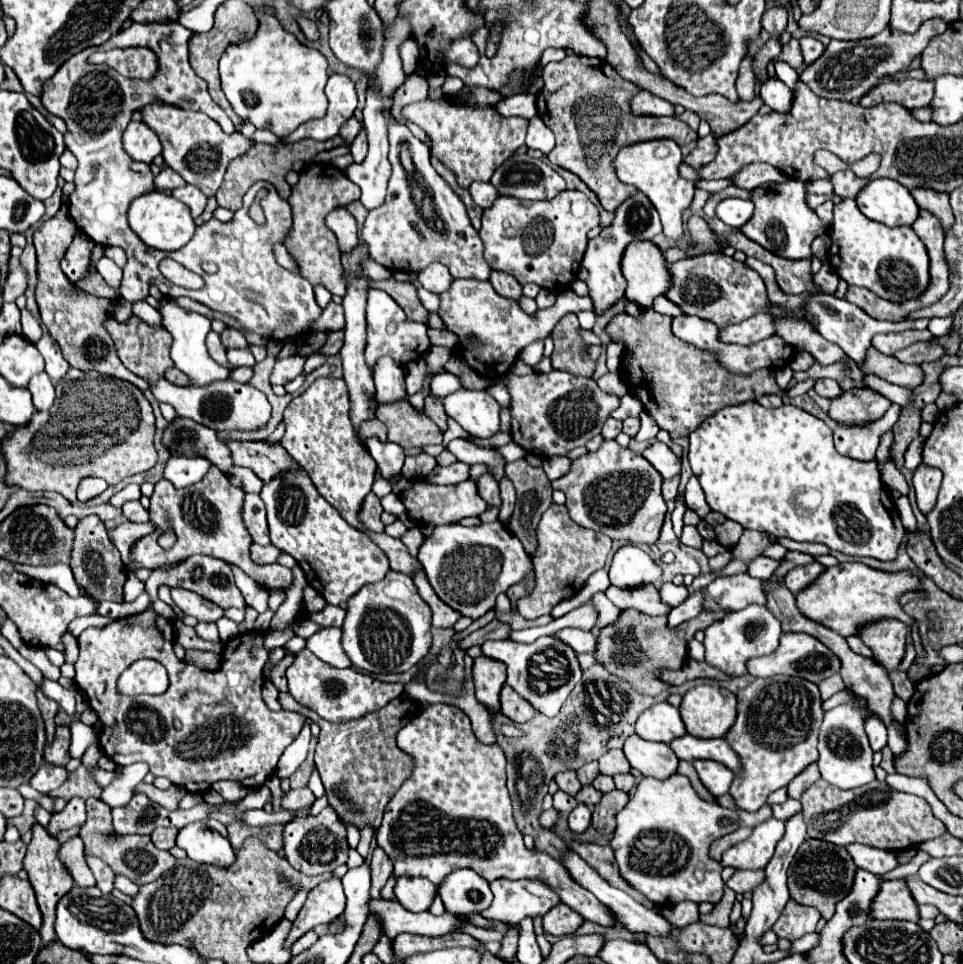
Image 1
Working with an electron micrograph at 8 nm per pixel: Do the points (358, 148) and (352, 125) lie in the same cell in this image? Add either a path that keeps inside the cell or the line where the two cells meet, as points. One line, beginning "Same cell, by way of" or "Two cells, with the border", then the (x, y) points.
Two cells, with the border (349, 146), (354, 142), (356, 135), (358, 135), (359, 133), (359, 130), (362, 130), (363, 128)

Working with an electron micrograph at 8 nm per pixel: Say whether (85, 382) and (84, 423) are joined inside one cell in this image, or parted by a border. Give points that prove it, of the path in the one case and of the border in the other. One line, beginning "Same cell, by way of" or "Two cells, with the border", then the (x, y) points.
Same cell, by way of (86, 421)

